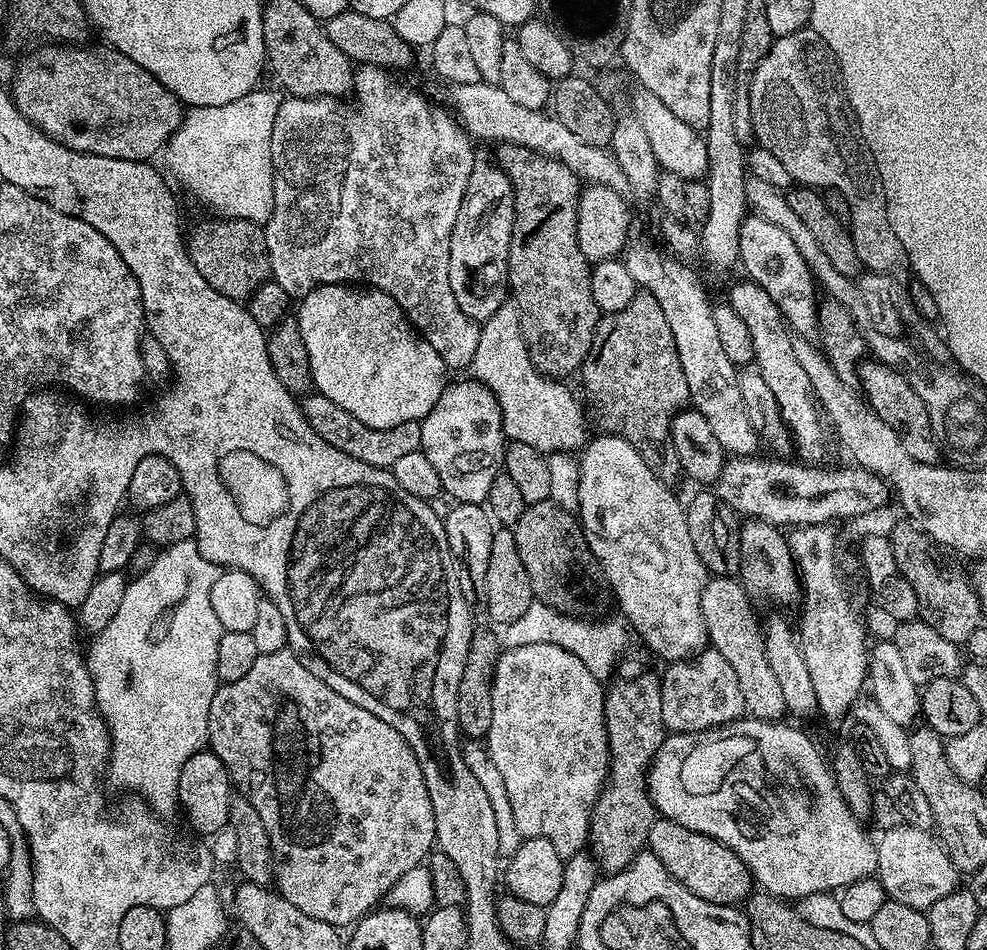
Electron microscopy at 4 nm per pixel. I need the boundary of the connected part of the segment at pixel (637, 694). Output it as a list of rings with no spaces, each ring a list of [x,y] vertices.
[[[625,659],[618,674],[607,681],[604,721],[608,739],[608,778],[592,811],[590,851],[605,873],[621,872],[637,854],[645,851],[650,826],[658,818],[648,796],[648,765],[664,745],[660,676],[644,668],[640,660]]]

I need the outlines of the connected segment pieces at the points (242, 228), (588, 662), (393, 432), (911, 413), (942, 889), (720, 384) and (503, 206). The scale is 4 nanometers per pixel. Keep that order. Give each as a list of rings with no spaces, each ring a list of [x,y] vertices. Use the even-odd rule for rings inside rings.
[[[211,219],[198,221],[196,229],[187,233],[188,256],[198,274],[202,274],[218,294],[231,300],[247,301],[254,290],[258,290],[258,286],[265,284],[272,275],[263,227],[252,220]]]
[[[534,602],[522,618],[507,625],[503,629],[503,643],[510,648],[518,646],[530,646],[534,642],[546,642],[554,646],[562,646],[562,650],[570,650],[574,658],[582,661],[582,666],[604,682],[613,675],[614,669],[621,663],[625,655],[624,647],[628,644],[630,628],[623,619],[604,620],[608,618],[581,618],[579,616],[566,616],[564,613],[554,610],[550,606]],[[613,667],[613,668],[612,668]]]
[[[319,394],[305,395],[302,407],[306,422],[310,422],[310,426],[314,426],[314,430],[319,436],[326,438],[326,442],[330,442],[330,446],[338,446],[338,450],[350,454],[350,458],[358,458],[358,462],[366,462],[370,466],[391,470],[394,462],[398,462],[398,458],[420,451],[422,430],[419,420],[402,422],[398,426],[389,428],[371,428],[358,422],[358,418],[354,418],[354,414],[346,414],[346,410],[342,410],[342,406],[338,406],[330,398]]]
[[[864,358],[860,362],[860,386],[864,400],[872,408],[874,414],[882,419],[885,424],[897,432],[902,440],[902,447],[906,454],[923,464],[940,464],[941,445],[932,432],[930,418],[922,398],[912,389],[912,381],[901,369],[891,368],[875,358]]]
[[[902,823],[893,828],[883,829],[879,833],[876,845],[876,876],[880,885],[884,888],[884,895],[889,900],[897,900],[911,908],[926,910],[938,902],[938,898],[946,898],[952,892],[957,891],[958,873],[954,862],[948,857],[948,851],[940,843],[939,839],[931,831],[916,829],[914,826]]]
[[[636,239],[624,249],[622,259],[637,286],[652,292],[654,298],[658,298],[658,306],[666,313],[670,334],[674,334],[674,346],[678,346],[678,358],[682,358],[682,374],[686,374],[691,407],[710,422],[710,430],[714,430],[714,438],[718,438],[725,453],[733,457],[757,455],[762,441],[754,426],[750,426],[750,418],[746,418],[746,406],[742,406],[737,365],[732,364],[722,350],[718,326],[714,326],[713,301],[708,300],[703,282],[688,265],[691,263]]]
[[[483,154],[477,155],[474,166],[470,170],[470,178],[466,181],[466,194],[462,194],[462,206],[458,206],[458,214],[454,218],[454,230],[450,234],[450,258],[448,259],[448,277],[450,278],[450,290],[454,294],[454,298],[458,302],[458,306],[462,310],[462,314],[466,314],[468,319],[473,322],[483,322],[490,318],[490,314],[498,311],[510,296],[508,287],[508,259],[510,258],[510,238],[514,230],[514,190],[512,183],[507,174],[502,171],[495,159],[488,160]]]

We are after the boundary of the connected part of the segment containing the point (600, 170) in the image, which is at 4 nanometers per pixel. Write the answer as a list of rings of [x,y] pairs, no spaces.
[[[496,82],[453,84],[447,90],[447,103],[459,120],[460,127],[477,141],[496,140],[495,142],[526,146],[570,166],[570,170],[574,170],[581,181],[588,184],[610,186],[618,193],[623,193],[628,188],[626,174],[622,174],[622,166],[618,166],[611,151],[607,147],[599,148],[582,141],[568,127],[562,126],[562,122],[551,111],[526,110],[526,106],[518,106],[518,102],[513,102],[506,95],[506,90],[502,90]]]

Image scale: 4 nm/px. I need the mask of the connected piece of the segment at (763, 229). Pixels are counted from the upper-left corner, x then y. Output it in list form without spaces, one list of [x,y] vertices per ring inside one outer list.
[[[749,214],[742,222],[742,230],[738,238],[738,250],[740,251],[739,267],[744,267],[743,275],[752,280],[778,306],[780,313],[796,336],[804,336],[807,340],[815,341],[820,335],[818,330],[818,285],[813,277],[810,266],[798,254],[798,246],[782,226],[774,226],[766,218]]]

